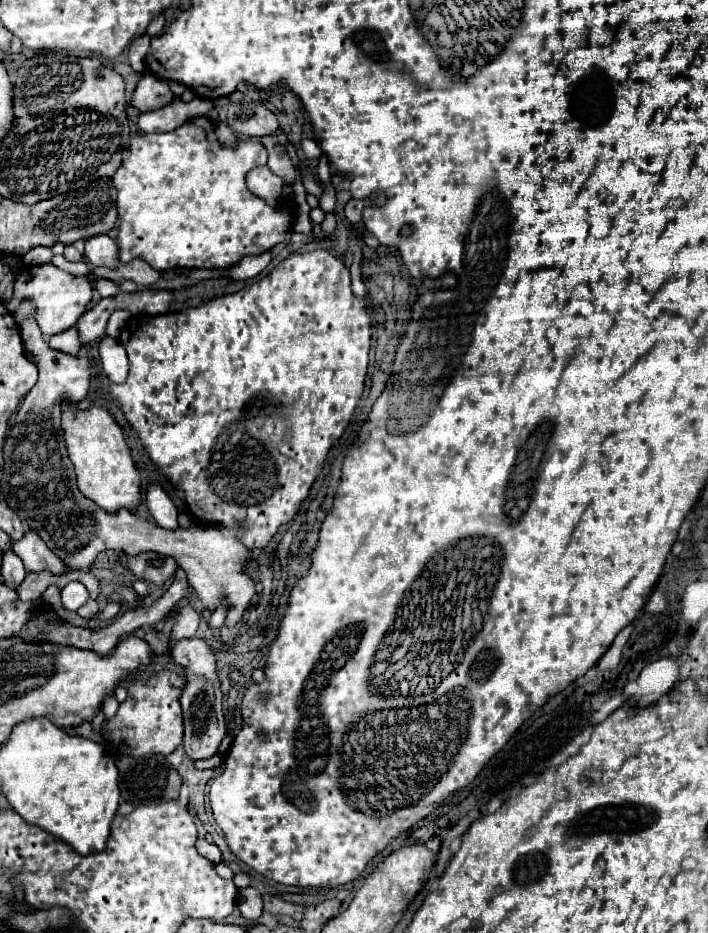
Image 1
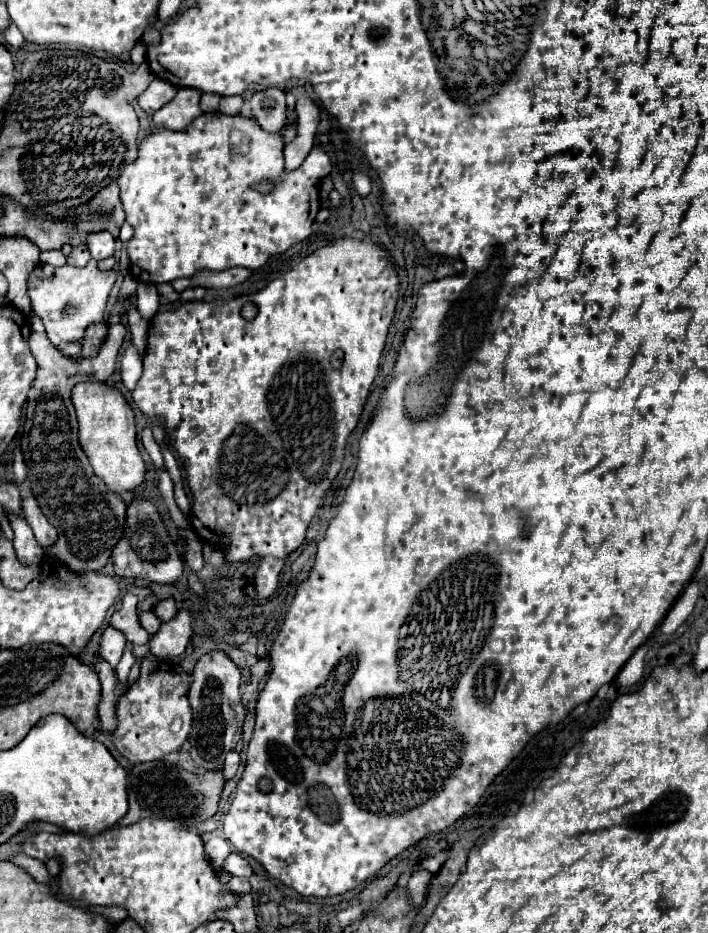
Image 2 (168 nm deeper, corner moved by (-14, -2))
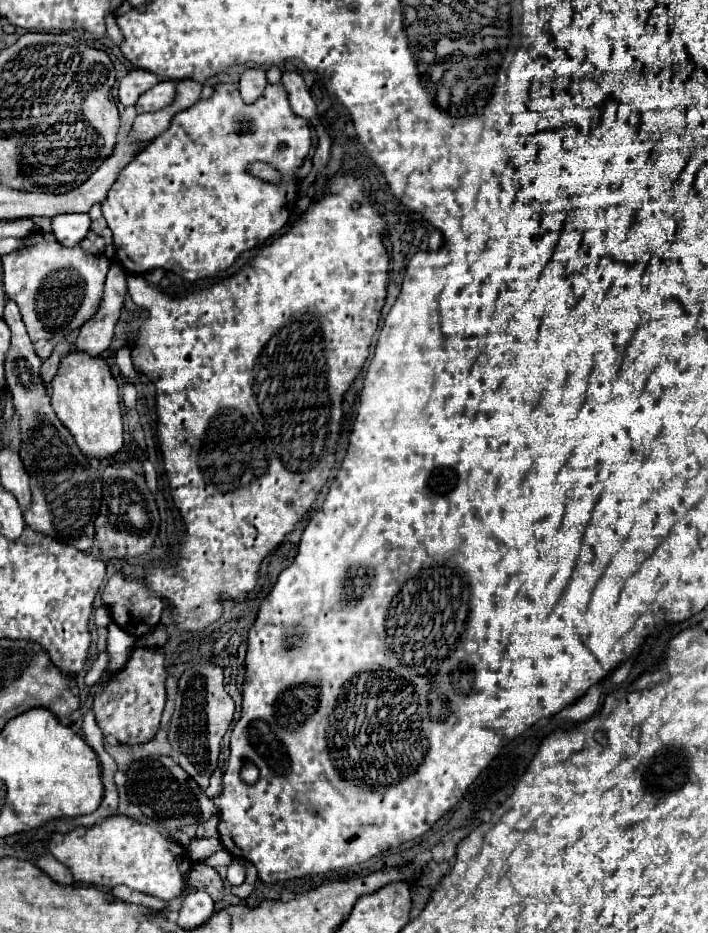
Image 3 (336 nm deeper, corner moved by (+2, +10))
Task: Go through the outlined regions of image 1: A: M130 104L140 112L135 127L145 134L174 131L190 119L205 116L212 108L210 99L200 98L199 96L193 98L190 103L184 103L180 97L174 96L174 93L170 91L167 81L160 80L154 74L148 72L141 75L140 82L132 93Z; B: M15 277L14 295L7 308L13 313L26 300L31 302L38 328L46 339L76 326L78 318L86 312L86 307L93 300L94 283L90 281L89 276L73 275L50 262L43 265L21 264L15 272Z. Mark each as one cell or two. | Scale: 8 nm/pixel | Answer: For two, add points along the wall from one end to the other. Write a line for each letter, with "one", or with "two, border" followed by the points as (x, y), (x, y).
A: two, border (174, 96), (169, 103), (140, 114)
B: one

